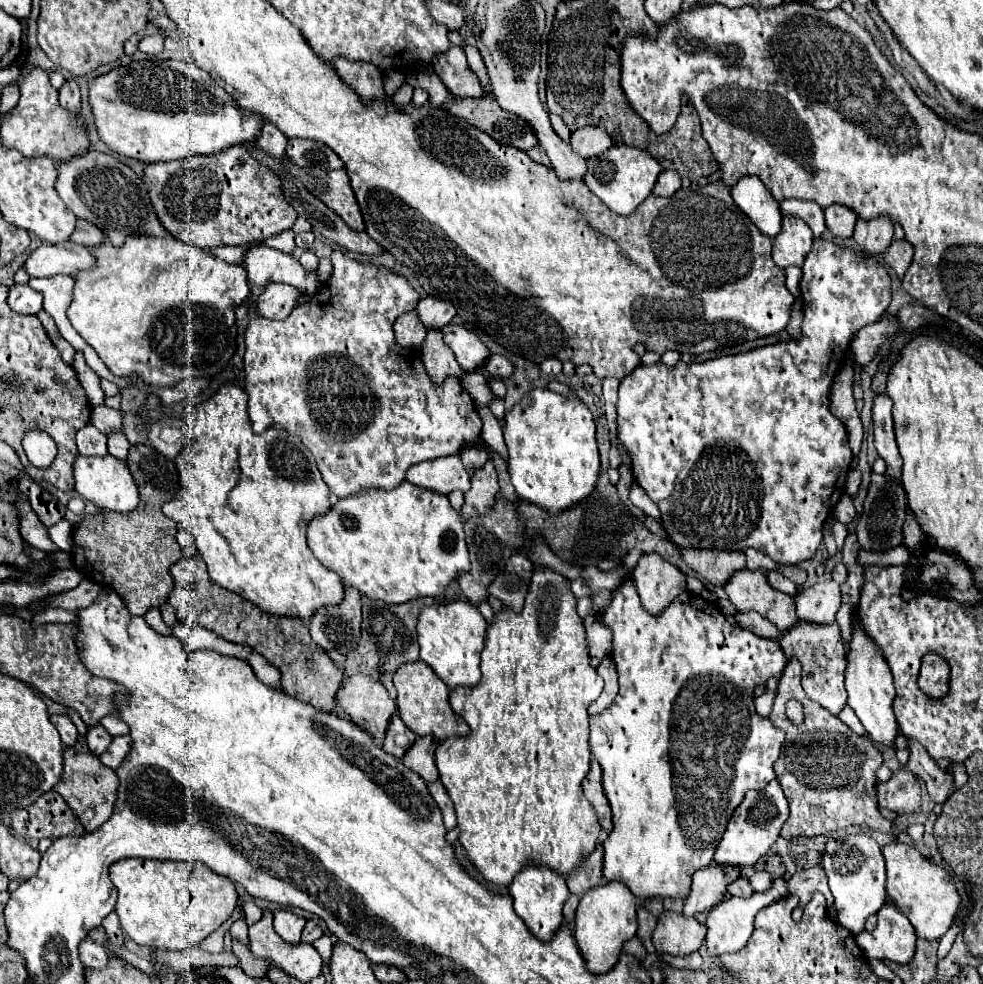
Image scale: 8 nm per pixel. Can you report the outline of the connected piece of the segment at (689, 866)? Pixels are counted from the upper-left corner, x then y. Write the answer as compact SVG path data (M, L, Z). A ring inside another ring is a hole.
M627 577L621 587L613 593L613 601L609 605L609 609L601 615L603 623L609 625L609 629L613 631L613 651L611 657L617 665L617 673L619 673L619 693L613 699L613 703L601 711L599 715L591 715L589 717L589 747L593 757L599 761L599 765L603 767L603 787L605 787L605 795L609 799L609 805L613 809L613 831L607 837L607 841L603 843L605 849L605 863L603 863L603 877L605 881L621 881L625 883L635 897L639 899L647 899L647 897L685 897L689 895L689 887L691 887L691 875L697 869L707 867L713 861L713 853L723 837L723 829L727 827L727 821L731 819L735 807L743 801L745 793L749 789L763 789L769 781L775 779L775 771L773 771L773 763L779 757L779 749L783 745L783 731L779 727L775 727L771 723L769 717L761 717L755 711L755 703L753 703L753 689L757 685L765 685L765 681L771 675L781 677L785 665L787 665L787 657L783 655L783 649L775 643L775 641L767 641L763 637L757 637L755 633L743 629L743 627L733 627L731 623L727 623L727 619L723 617L723 613L719 611L717 605L709 605L709 601L705 601L703 597L685 591L679 597L675 597L675 601L671 601L671 605L659 613L659 615L651 615L643 609L639 593L633 585L633 581Z

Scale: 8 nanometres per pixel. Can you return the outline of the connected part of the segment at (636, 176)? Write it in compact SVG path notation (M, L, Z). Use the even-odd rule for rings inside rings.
M613 145L605 153L587 159L587 173L583 175L587 187L615 213L629 215L637 209L639 203L643 203L651 191L653 185L661 173L661 165L647 155L643 149L635 149L629 145Z

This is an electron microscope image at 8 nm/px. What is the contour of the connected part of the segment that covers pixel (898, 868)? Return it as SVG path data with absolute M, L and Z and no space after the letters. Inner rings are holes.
M891 841L883 847L883 857L887 863L887 893L889 899L907 913L909 921L913 923L915 931L923 939L941 939L947 929L951 927L955 913L961 903L961 895L951 881L949 873L933 863L931 857L925 857L919 853L919 849L913 843L903 841Z

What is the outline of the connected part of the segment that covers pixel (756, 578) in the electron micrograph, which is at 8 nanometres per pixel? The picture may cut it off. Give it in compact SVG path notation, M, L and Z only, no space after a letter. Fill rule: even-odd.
M743 569L733 573L723 589L739 611L757 611L773 621L781 631L791 629L799 621L793 597L771 589L767 571L763 569Z

